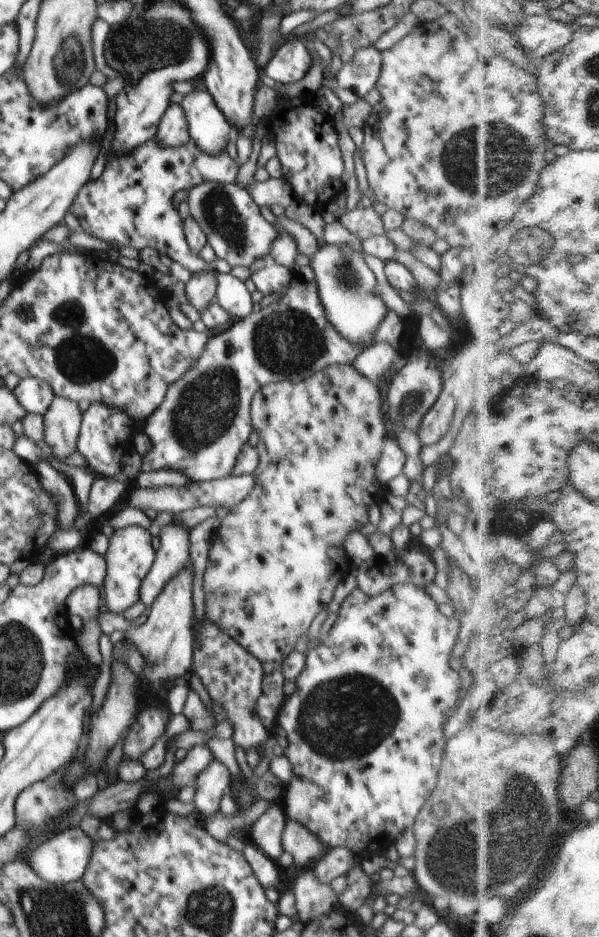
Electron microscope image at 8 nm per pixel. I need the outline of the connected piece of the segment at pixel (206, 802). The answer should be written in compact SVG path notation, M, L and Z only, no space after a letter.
M218 759L212 760L195 782L194 806L204 822L214 816L230 783L230 772Z

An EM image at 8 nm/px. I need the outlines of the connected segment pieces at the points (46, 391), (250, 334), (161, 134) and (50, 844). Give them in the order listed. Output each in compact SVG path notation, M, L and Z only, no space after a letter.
M27 377L20 380L18 386L13 390L20 406L27 413L38 413L43 415L54 400L55 394L50 384L36 377Z
M301 274L277 302L209 338L196 364L168 386L162 404L144 422L151 449L142 456L141 470L176 470L190 482L232 475L240 450L254 431L251 404L260 387L280 380L301 381L332 364L352 365L360 351L332 328L313 277Z
M172 102L170 108L162 116L154 138L162 146L184 146L190 140L186 114L178 102Z
M80 825L74 826L52 836L44 844L40 844L25 862L40 876L40 879L46 880L49 884L66 884L82 878L90 864L94 844L96 844L96 840L87 836Z

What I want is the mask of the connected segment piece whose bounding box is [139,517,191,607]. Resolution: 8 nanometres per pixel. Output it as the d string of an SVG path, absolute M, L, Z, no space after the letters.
M174 517L174 524L170 523L163 526L160 530L160 548L156 552L156 558L148 571L148 574L142 580L140 586L140 601L146 607L156 600L156 596L164 590L164 586L180 574L184 568L190 566L190 548L189 530L186 530L182 524L178 523L178 517Z

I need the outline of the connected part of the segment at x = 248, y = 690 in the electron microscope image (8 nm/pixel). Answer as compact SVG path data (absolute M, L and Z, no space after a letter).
M206 612L201 622L196 620L195 614L192 614L192 636L194 636L192 671L196 673L202 685L206 688L212 702L222 707L226 720L232 724L234 732L231 739L236 746L244 748L245 751L252 750L252 748L259 750L260 744L265 743L270 735L264 724L260 722L260 718L256 716L256 712L258 712L256 700L262 696L262 678L264 678L262 663L246 648L242 648L236 640L232 640L232 636L222 632L212 620L208 619Z

